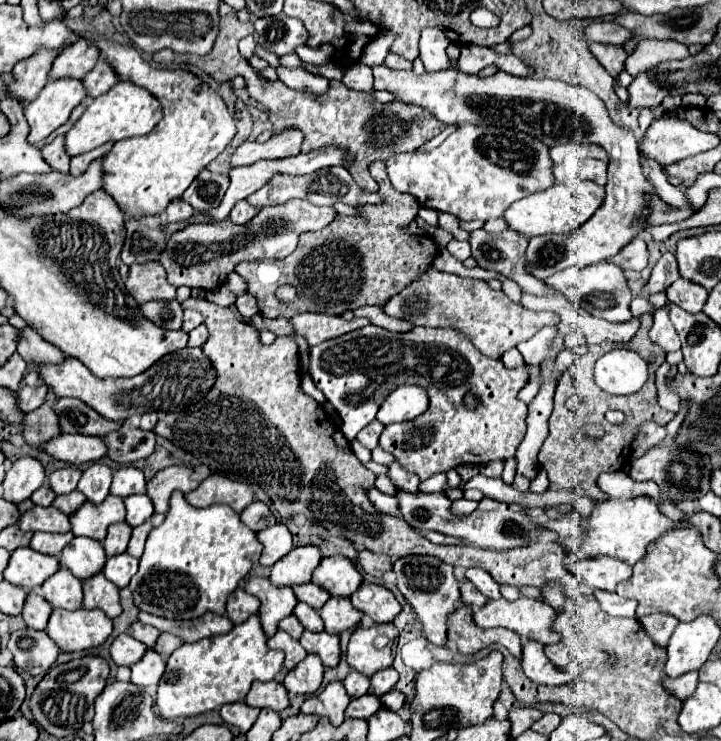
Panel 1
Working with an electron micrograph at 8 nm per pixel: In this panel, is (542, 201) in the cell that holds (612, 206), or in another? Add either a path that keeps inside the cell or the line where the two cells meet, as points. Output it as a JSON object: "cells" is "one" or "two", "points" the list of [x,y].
{"cells":"two","points":[[529,239],[548,234],[569,234],[570,232],[575,232],[602,205],[604,186]]}

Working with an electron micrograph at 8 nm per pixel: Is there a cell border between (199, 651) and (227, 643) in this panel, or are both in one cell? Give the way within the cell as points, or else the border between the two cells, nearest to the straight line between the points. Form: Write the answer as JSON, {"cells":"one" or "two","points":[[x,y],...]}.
{"cells":"one","points":[[199,663]]}

